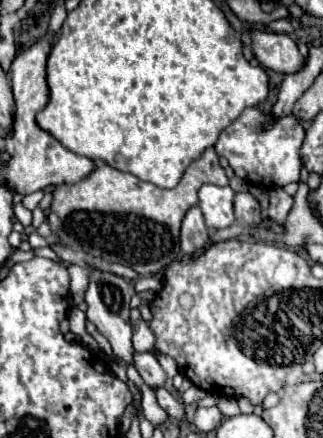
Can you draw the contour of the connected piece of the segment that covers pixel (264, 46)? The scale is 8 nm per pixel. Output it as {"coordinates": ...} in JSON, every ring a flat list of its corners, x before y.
{"coordinates":[[252,31,250,41,256,59,276,73,298,73,306,65,306,57,300,55,296,43,288,35]]}

